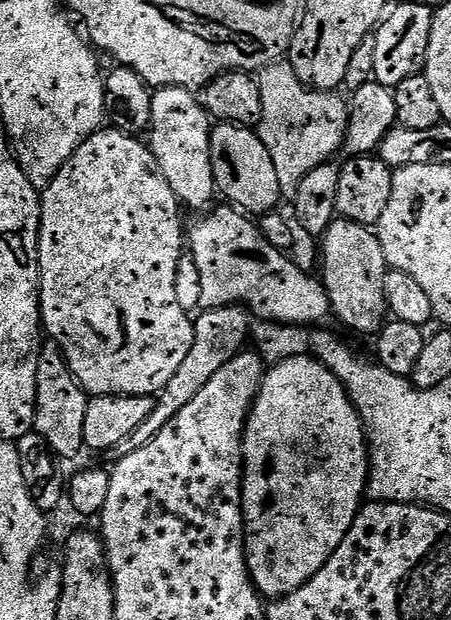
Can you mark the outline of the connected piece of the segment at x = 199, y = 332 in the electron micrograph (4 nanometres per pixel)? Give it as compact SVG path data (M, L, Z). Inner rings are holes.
M239 305L215 307L209 311L201 310L199 314L192 324L194 345L190 345L190 353L186 353L182 365L178 365L178 373L174 373L174 377L170 377L170 381L166 381L164 388L159 391L154 409L150 409L150 417L146 417L146 421L142 421L142 425L138 425L138 429L134 429L130 437L126 437L126 441L118 441L118 445L112 447L110 455L113 460L134 453L134 449L142 449L142 445L150 445L150 441L154 441L154 437L162 433L162 428L209 383L210 377L214 377L214 373L218 373L218 369L226 365L226 361L245 350L254 326L253 316L245 308Z

